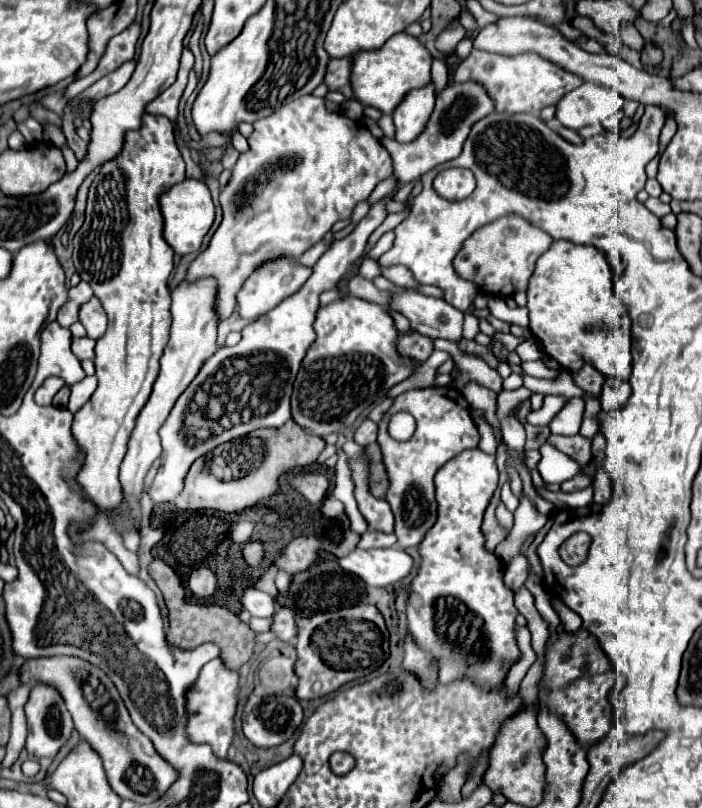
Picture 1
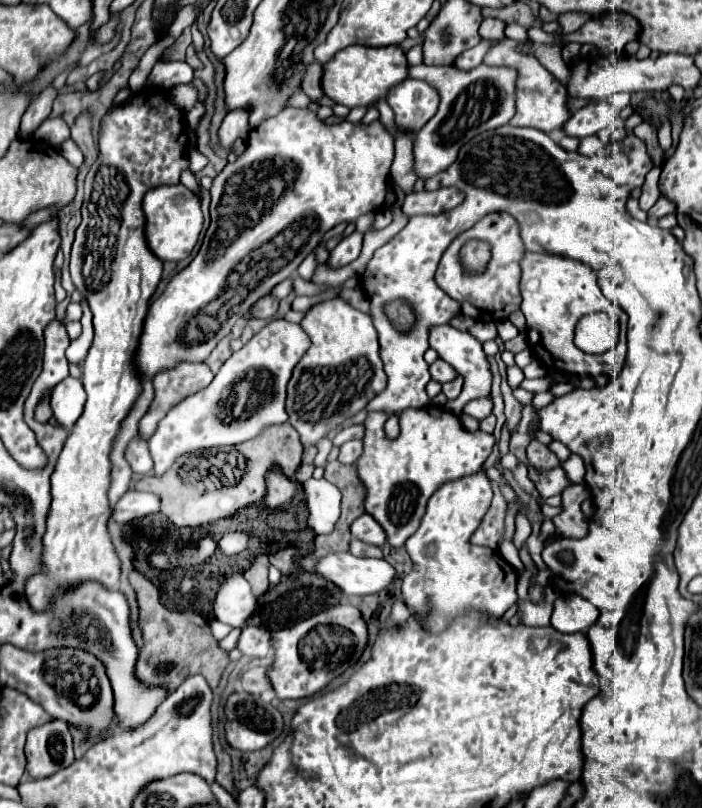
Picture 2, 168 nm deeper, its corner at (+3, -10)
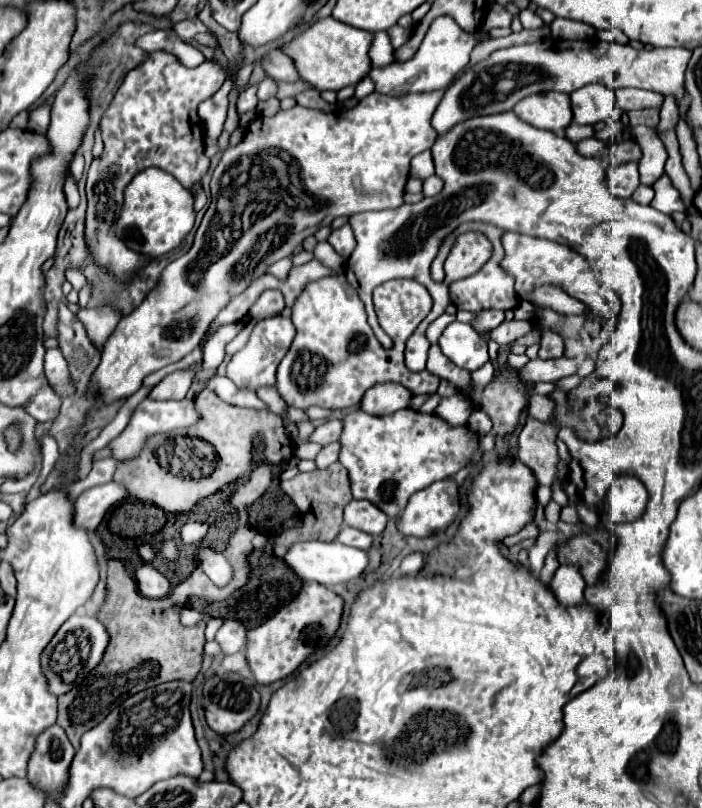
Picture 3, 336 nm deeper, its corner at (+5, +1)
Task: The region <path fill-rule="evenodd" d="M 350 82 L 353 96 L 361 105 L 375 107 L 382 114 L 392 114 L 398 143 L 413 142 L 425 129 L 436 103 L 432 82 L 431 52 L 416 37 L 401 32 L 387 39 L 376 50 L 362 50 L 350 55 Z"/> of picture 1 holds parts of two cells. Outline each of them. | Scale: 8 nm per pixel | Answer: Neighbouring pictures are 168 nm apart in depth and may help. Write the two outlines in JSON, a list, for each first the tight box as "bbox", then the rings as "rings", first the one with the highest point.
[{"bbox":[350,32,432,114],"rings":[[[406,32],[393,35],[376,50],[358,51],[350,55],[350,60],[350,82],[355,100],[361,105],[375,107],[382,114],[392,114],[409,91],[428,86],[428,83],[432,82],[431,52],[418,38]]]},{"bbox":[392,82,436,143],"rings":[[[433,82],[428,86],[409,91],[392,112],[398,143],[413,142],[425,129],[436,103],[436,89]]]}]

